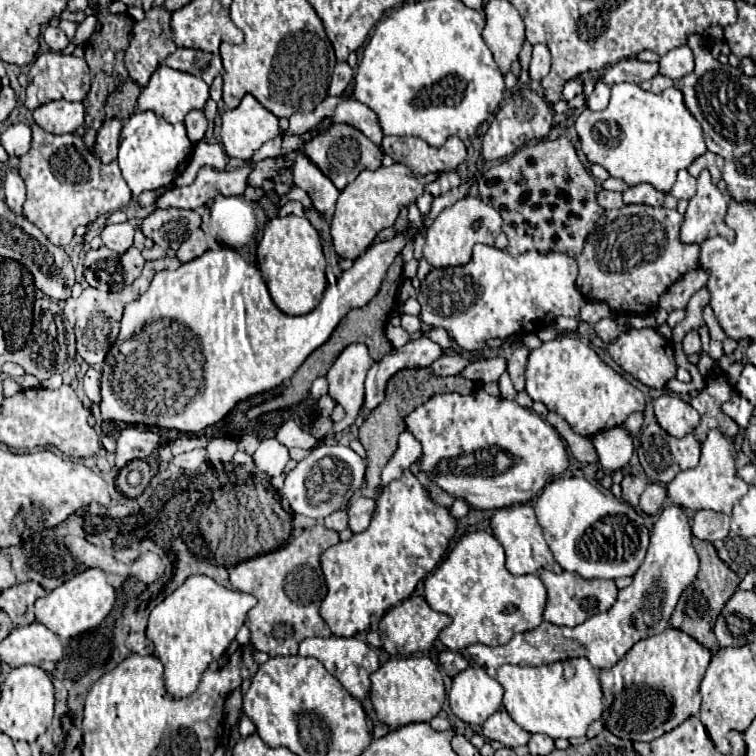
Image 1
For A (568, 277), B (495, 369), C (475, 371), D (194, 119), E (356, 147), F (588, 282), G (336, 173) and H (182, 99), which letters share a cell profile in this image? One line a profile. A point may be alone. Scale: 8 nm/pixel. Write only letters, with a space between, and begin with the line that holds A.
A
B C
D
E G
F
H

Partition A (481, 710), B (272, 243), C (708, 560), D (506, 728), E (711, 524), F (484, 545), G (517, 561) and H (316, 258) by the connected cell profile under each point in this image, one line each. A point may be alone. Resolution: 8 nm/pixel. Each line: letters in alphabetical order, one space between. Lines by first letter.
A
B H
C
D
E
F
G

